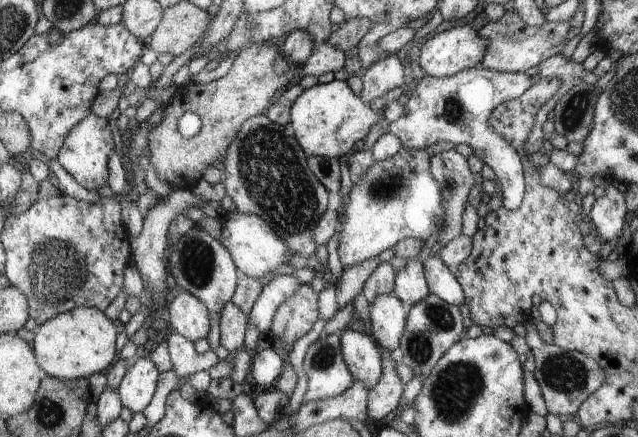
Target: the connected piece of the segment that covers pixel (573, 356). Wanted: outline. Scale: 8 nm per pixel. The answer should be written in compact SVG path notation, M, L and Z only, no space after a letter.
M525 323L527 330L525 341L531 348L535 360L533 375L541 388L542 398L545 400L550 413L560 416L574 416L580 405L602 386L605 370L593 359L578 351L565 351L554 343L546 344L534 325Z

